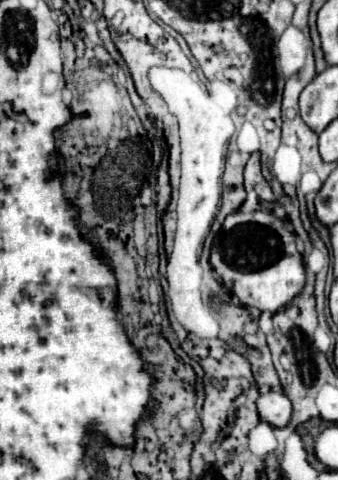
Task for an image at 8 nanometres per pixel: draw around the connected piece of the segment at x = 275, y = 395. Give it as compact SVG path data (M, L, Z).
M270 391L266 395L260 395L258 401L258 413L260 413L260 419L270 423L272 427L286 427L292 419L292 403L290 399L280 393L280 391Z

